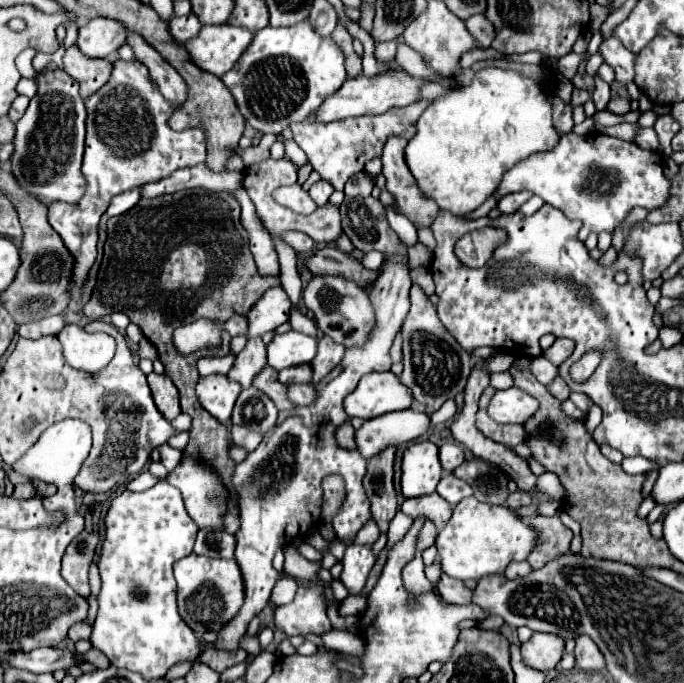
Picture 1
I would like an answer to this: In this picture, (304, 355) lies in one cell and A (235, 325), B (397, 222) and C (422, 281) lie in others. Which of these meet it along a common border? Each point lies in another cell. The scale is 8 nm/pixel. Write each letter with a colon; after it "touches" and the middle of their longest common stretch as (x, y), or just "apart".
A: apart
B: apart
C: apart

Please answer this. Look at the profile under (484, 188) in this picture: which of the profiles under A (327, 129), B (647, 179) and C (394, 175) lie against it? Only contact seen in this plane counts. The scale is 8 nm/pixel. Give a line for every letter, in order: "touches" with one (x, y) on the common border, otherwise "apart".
A: touches (416, 127)
B: touches (523, 159)
C: touches (416, 180)

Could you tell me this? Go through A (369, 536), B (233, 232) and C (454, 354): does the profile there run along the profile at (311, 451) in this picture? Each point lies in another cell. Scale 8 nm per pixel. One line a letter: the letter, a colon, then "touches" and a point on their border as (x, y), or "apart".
A: touches (361, 528)
B: touches (233, 472)
C: touches (409, 307)

